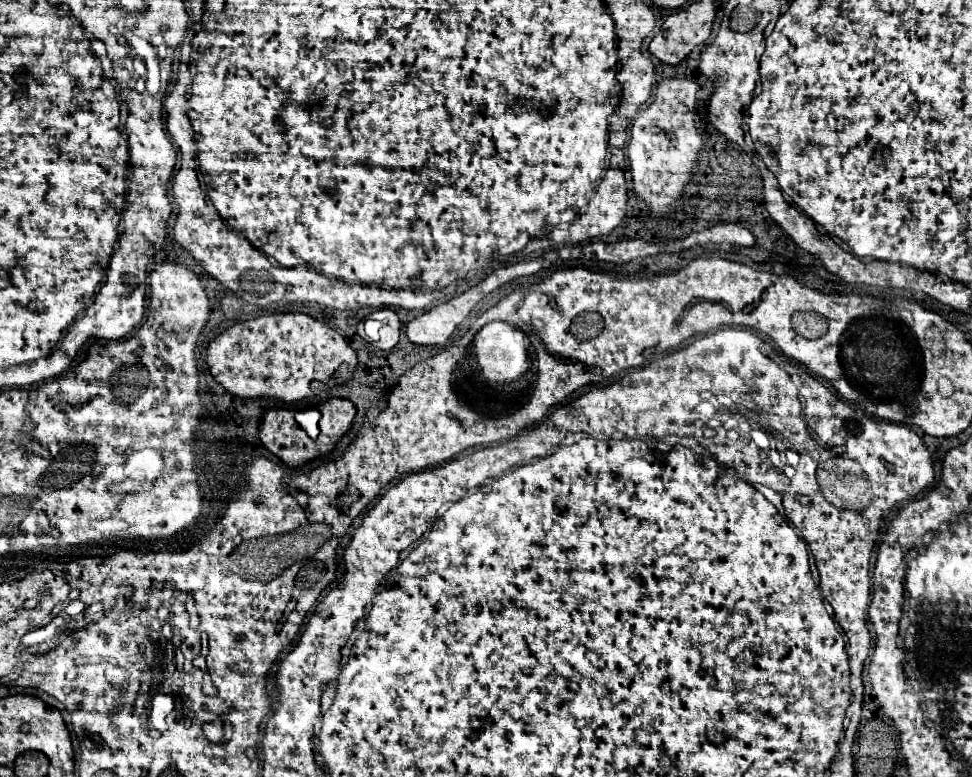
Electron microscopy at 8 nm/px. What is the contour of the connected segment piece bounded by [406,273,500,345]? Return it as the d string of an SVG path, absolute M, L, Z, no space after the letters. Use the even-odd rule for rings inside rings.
M494 275L488 277L486 281L482 281L480 285L472 287L450 299L448 303L442 303L434 309L430 309L428 313L420 315L420 317L414 317L408 325L406 325L406 335L412 343L418 345L444 345L448 337L450 337L456 325L472 311L472 307L488 293L494 289L494 285L498 287L500 283L496 281L494 283Z

